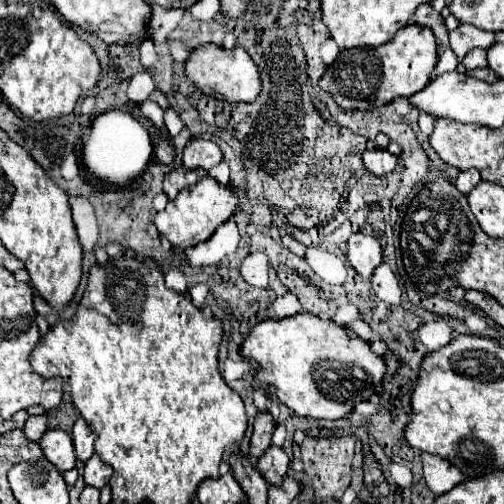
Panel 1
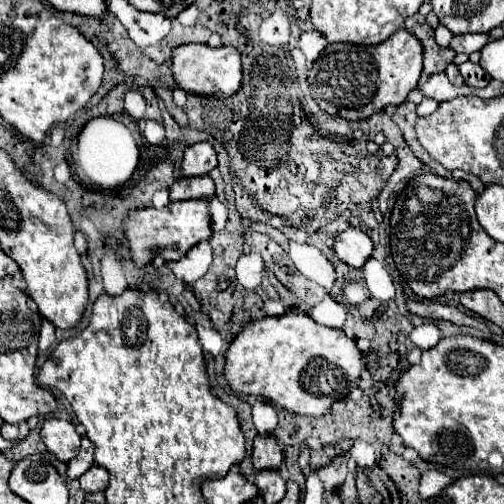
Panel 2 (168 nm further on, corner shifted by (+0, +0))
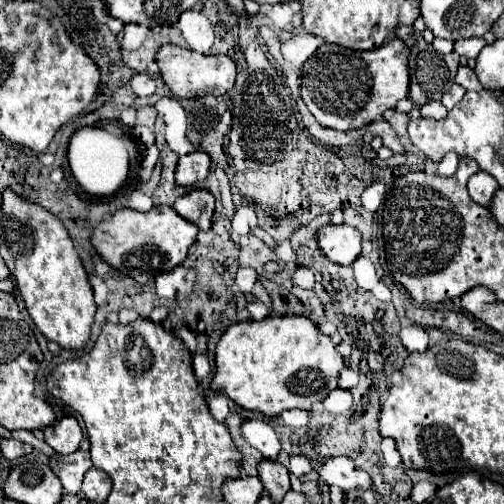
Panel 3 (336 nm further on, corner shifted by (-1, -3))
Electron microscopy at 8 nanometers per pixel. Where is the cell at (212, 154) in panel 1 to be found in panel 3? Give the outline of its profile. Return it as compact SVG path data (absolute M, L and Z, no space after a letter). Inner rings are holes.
M193 151L179 157L179 165L175 169L175 181L179 181L179 185L185 187L203 181L209 175L209 163L211 159L203 151Z

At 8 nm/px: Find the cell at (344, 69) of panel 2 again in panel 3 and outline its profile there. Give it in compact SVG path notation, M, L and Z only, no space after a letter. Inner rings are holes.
M393 37L379 49L371 51L353 51L325 43L315 51L315 55L309 61L305 61L301 75L301 97L319 121L319 125L337 131L361 129L373 123L385 111L395 109L397 101L407 99L407 45L399 37Z

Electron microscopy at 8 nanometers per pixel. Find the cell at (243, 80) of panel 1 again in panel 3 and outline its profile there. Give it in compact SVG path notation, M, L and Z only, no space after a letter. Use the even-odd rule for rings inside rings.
M163 45L157 53L157 65L161 69L161 77L171 89L171 93L179 99L185 97L203 97L203 95L225 95L235 85L237 67L229 55L201 55L191 49L181 49L177 45Z

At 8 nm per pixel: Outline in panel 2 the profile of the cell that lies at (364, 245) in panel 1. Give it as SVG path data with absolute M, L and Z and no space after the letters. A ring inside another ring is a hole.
M348 226L334 236L334 252L348 266L362 268L366 258L370 258L372 254L372 240L360 228Z

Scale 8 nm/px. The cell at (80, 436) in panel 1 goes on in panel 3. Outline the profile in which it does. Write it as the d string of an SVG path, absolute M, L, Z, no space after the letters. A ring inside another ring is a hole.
M79 449L73 455L53 455L49 461L53 473L61 479L65 493L79 493L83 475L93 467L89 451Z

